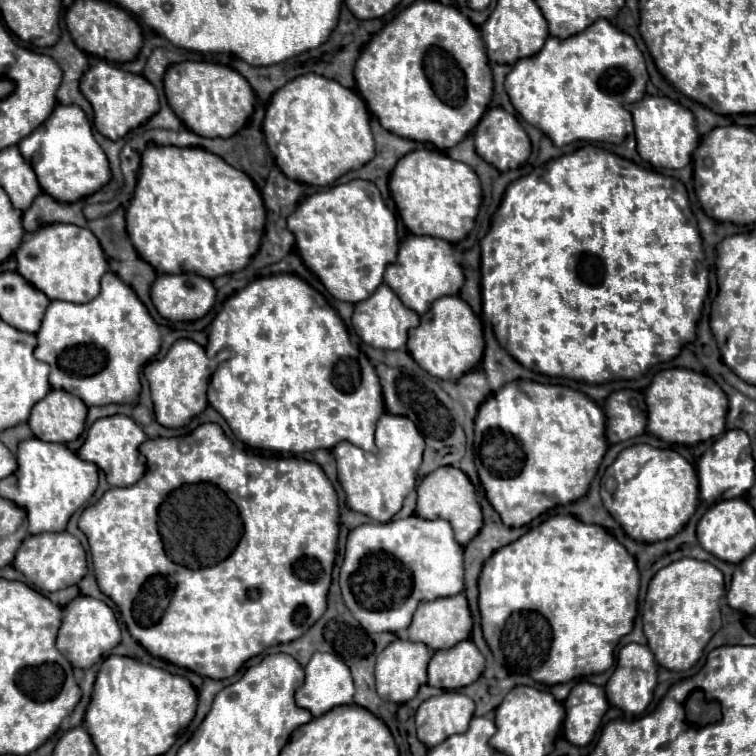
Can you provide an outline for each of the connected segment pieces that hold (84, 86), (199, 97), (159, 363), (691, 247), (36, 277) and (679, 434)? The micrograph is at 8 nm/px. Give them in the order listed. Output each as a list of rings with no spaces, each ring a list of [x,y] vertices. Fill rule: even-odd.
[[[104,60],[96,62],[94,66],[90,66],[84,72],[84,76],[80,80],[80,92],[86,96],[86,100],[94,108],[96,130],[110,140],[122,138],[126,132],[130,132],[132,128],[146,122],[160,108],[156,88],[144,76],[120,70],[116,66],[110,66]]]
[[[210,62],[172,64],[164,76],[168,104],[176,116],[196,134],[206,138],[228,138],[236,134],[254,112],[254,90],[236,70]]]
[[[180,338],[172,344],[168,354],[162,360],[154,360],[146,364],[144,376],[150,384],[150,394],[154,402],[156,420],[166,428],[180,428],[186,426],[196,414],[200,414],[206,406],[206,388],[212,376],[212,362],[206,356],[204,348],[194,340]]]
[[[592,144],[582,146],[582,148],[578,148],[578,150],[572,152],[572,154],[566,154],[566,156],[560,156],[560,158],[554,158],[554,160],[546,162],[546,164],[542,166],[542,174],[530,174],[530,176],[524,176],[524,178],[514,180],[514,182],[506,188],[506,194],[504,194],[504,198],[502,198],[502,204],[500,204],[500,208],[498,208],[496,214],[494,214],[492,226],[490,226],[488,234],[480,240],[480,248],[482,248],[482,260],[480,260],[480,272],[482,272],[482,316],[486,316],[486,318],[492,322],[494,334],[496,334],[500,346],[502,346],[504,350],[508,350],[522,366],[526,366],[526,368],[530,368],[530,370],[542,372],[542,374],[546,374],[546,376],[564,376],[564,378],[572,378],[572,380],[584,380],[584,382],[590,382],[590,384],[612,382],[612,380],[618,380],[618,378],[622,378],[622,380],[632,380],[632,378],[642,376],[650,366],[656,366],[656,364],[660,364],[660,362],[668,362],[668,360],[672,360],[674,356],[678,356],[680,350],[682,350],[682,346],[688,344],[688,342],[692,342],[692,340],[696,338],[696,322],[698,322],[698,318],[700,318],[704,300],[706,300],[706,296],[708,296],[709,290],[711,289],[709,284],[710,278],[716,277],[715,268],[708,267],[708,264],[704,264],[704,262],[696,262],[696,264],[688,262],[688,264],[686,264],[686,260],[704,260],[704,254],[702,254],[702,238],[700,237],[700,232],[698,232],[698,224],[696,224],[696,218],[694,218],[694,214],[692,214],[692,210],[690,210],[684,184],[678,182],[678,180],[674,180],[674,178],[666,178],[666,176],[662,176],[662,174],[658,174],[658,172],[640,168],[638,164],[634,164],[634,162],[630,162],[630,160],[626,160],[626,158],[620,158],[620,156],[618,156],[618,162],[616,162],[616,156],[614,156],[612,152],[606,152],[606,150],[602,150],[602,148],[598,148],[598,146],[592,146]]]
[[[50,224],[38,228],[28,242],[16,250],[18,272],[50,300],[66,300],[84,304],[98,296],[100,278],[108,270],[108,260],[98,238],[88,230],[74,224]]]
[[[668,368],[654,376],[646,390],[648,426],[646,430],[668,444],[698,444],[724,432],[728,398],[708,376],[688,368]]]

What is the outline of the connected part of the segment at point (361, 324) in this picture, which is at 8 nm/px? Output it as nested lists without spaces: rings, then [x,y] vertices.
[[[386,284],[378,286],[378,290],[374,290],[374,294],[370,298],[366,298],[366,302],[358,302],[358,306],[354,306],[354,314],[352,314],[352,326],[354,326],[356,334],[366,344],[370,344],[374,348],[384,348],[384,350],[402,348],[406,344],[408,330],[418,326],[418,322],[420,322],[420,316],[414,314],[414,310],[402,306],[400,298]]]

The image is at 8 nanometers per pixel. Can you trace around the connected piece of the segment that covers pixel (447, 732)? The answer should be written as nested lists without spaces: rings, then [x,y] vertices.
[[[444,692],[424,700],[416,712],[420,742],[428,748],[444,742],[452,734],[468,730],[474,714],[474,700],[460,692]]]

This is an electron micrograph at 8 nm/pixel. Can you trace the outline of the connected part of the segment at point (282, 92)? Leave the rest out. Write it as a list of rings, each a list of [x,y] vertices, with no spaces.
[[[314,72],[290,80],[272,96],[262,128],[280,170],[304,184],[328,186],[374,156],[366,102],[354,90]]]

